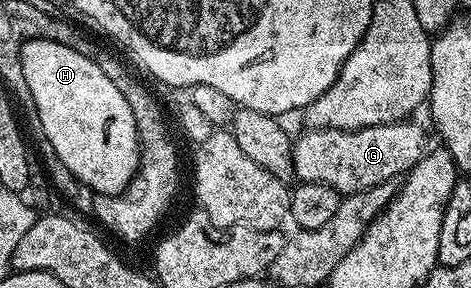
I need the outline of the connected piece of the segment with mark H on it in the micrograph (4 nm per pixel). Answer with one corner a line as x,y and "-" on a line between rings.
29,39
22,44
22,68
26,90
29,98
34,98
34,111
42,126
40,134
52,141
56,157
60,157
72,174
95,193
121,195
138,171
140,144
136,117
132,117
132,105
128,105
126,95
116,89
112,77
108,77
108,73
104,73
104,69
100,69
91,56
76,53
76,49
51,39

